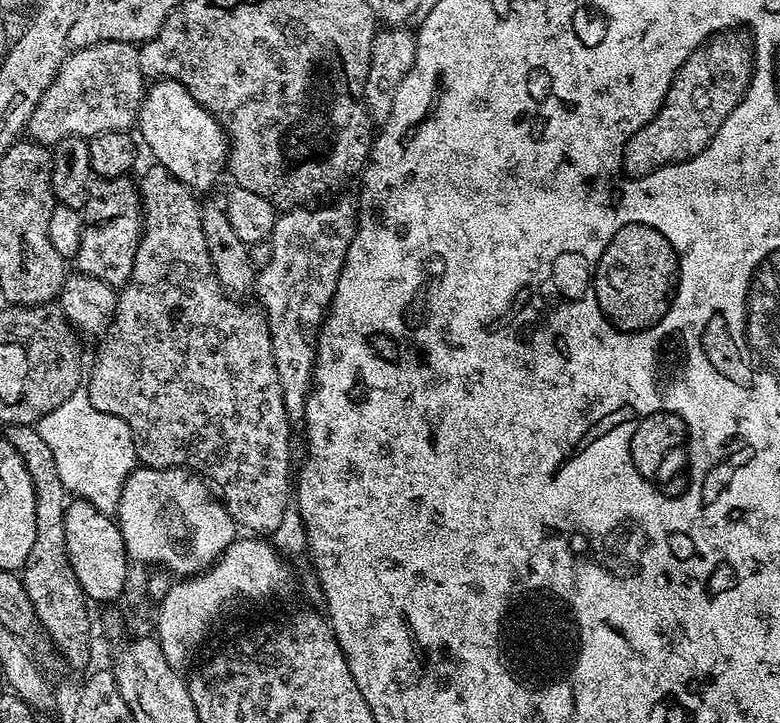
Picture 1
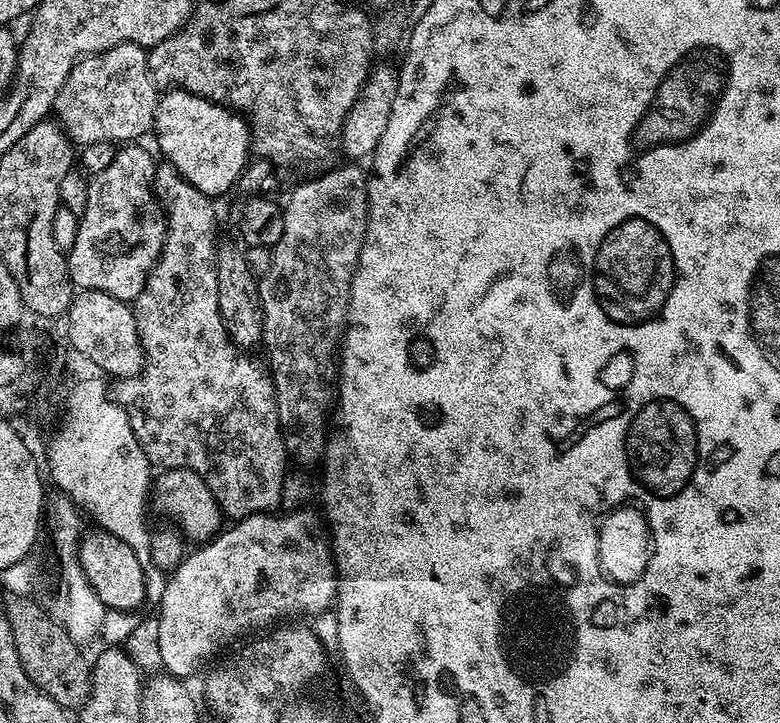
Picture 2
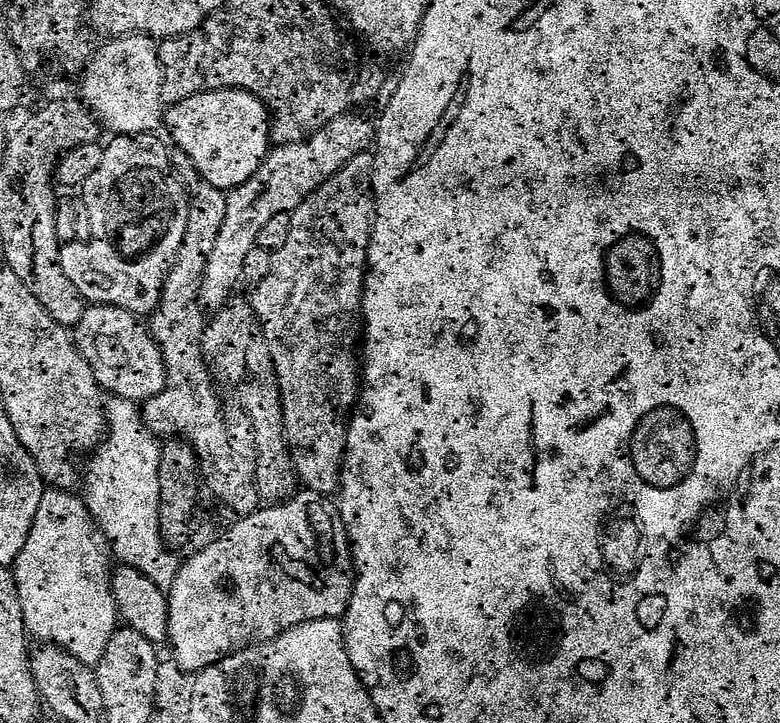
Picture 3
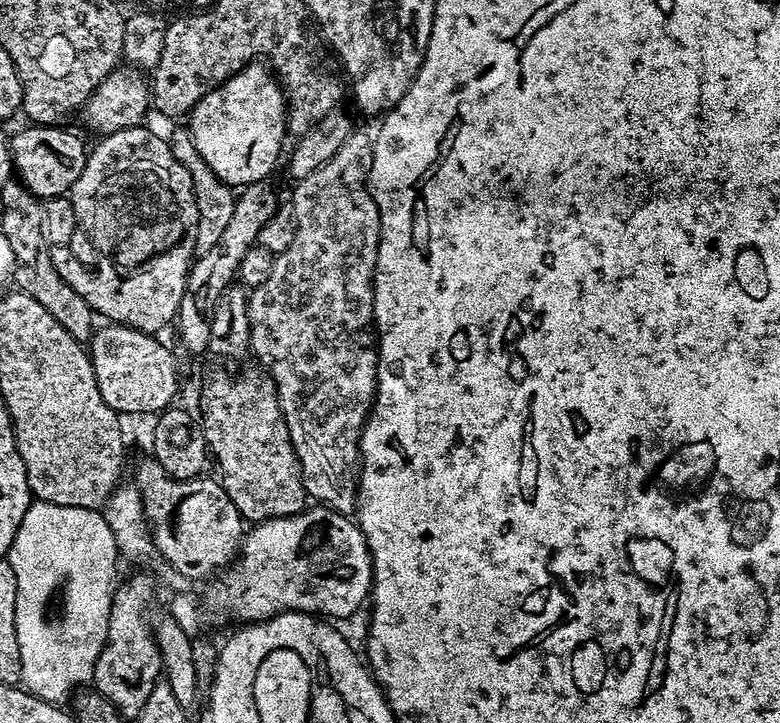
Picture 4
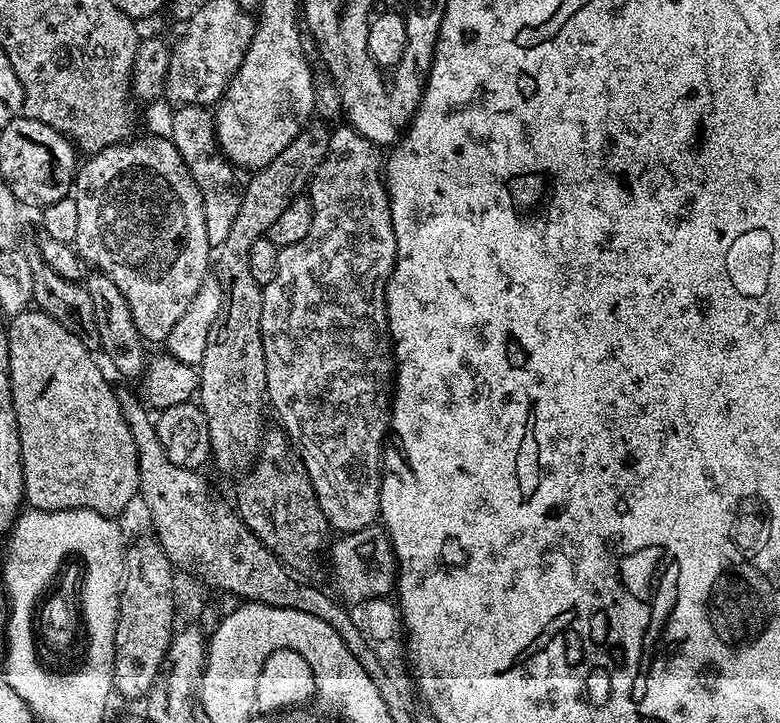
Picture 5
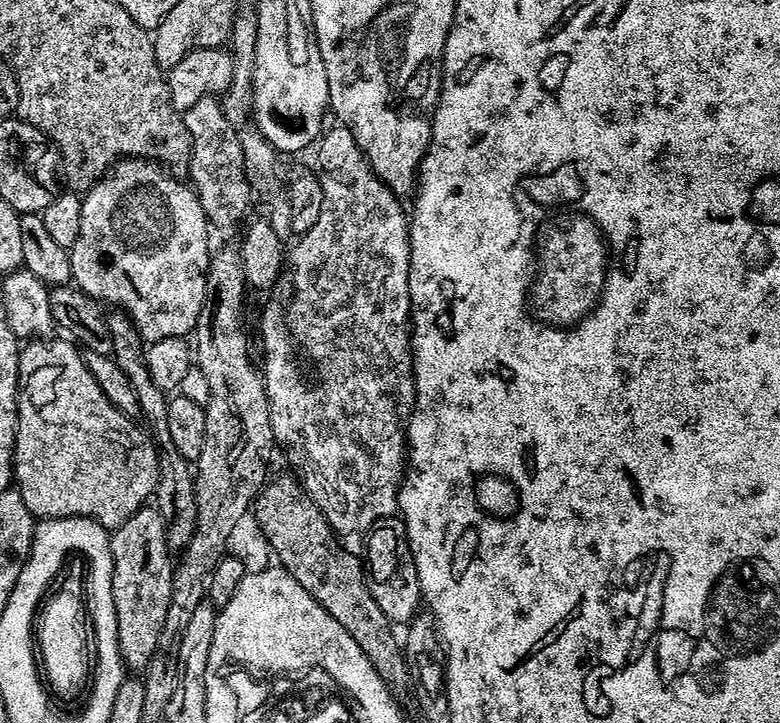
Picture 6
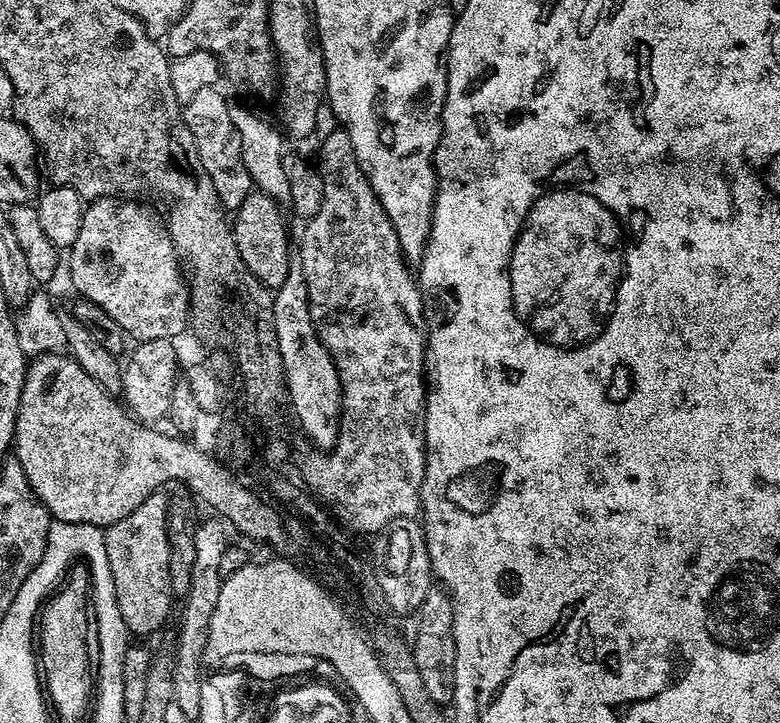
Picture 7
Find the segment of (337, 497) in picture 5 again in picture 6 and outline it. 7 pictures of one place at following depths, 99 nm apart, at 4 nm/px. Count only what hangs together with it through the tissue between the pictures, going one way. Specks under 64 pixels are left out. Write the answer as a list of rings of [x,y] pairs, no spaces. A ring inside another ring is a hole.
[[[331,126],[323,129],[322,135],[318,140],[318,149],[320,148],[320,160],[324,163],[324,169],[319,169],[318,175],[322,182],[322,214],[318,218],[318,222],[314,222],[314,226],[310,226],[308,232],[303,233],[299,237],[300,240],[293,248],[290,248],[290,272],[292,268],[292,301],[288,304],[288,312],[292,315],[292,328],[296,331],[296,336],[300,339],[300,344],[304,347],[306,355],[312,359],[312,364],[316,367],[316,376],[320,380],[316,380],[313,384],[307,384],[304,381],[304,372],[300,369],[300,364],[296,361],[296,348],[292,345],[292,328],[288,325],[288,316],[284,313],[284,308],[280,304],[268,304],[264,308],[264,313],[260,316],[260,340],[264,343],[264,364],[262,363],[262,375],[264,377],[264,389],[268,395],[268,409],[270,410],[270,422],[272,423],[272,435],[277,445],[285,444],[288,447],[288,452],[292,455],[292,460],[296,463],[296,468],[301,472],[304,491],[308,493],[308,497],[316,503],[322,510],[322,514],[328,520],[328,525],[332,527],[332,531],[337,534],[345,534],[344,532],[361,532],[367,533],[376,521],[381,520],[383,516],[393,515],[397,511],[398,501],[400,499],[400,486],[402,477],[406,471],[406,421],[412,414],[412,404],[416,400],[416,387],[414,386],[414,376],[412,374],[412,342],[410,339],[410,313],[412,310],[412,303],[410,302],[410,290],[408,289],[408,263],[410,262],[410,250],[408,249],[408,226],[410,223],[409,217],[406,215],[406,208],[403,208],[401,201],[393,195],[393,193],[386,187],[379,178],[376,177],[376,172],[370,165],[368,160],[364,157],[363,150],[358,146],[358,142],[354,138],[352,129],[347,126],[339,126],[340,128],[331,128]]]

